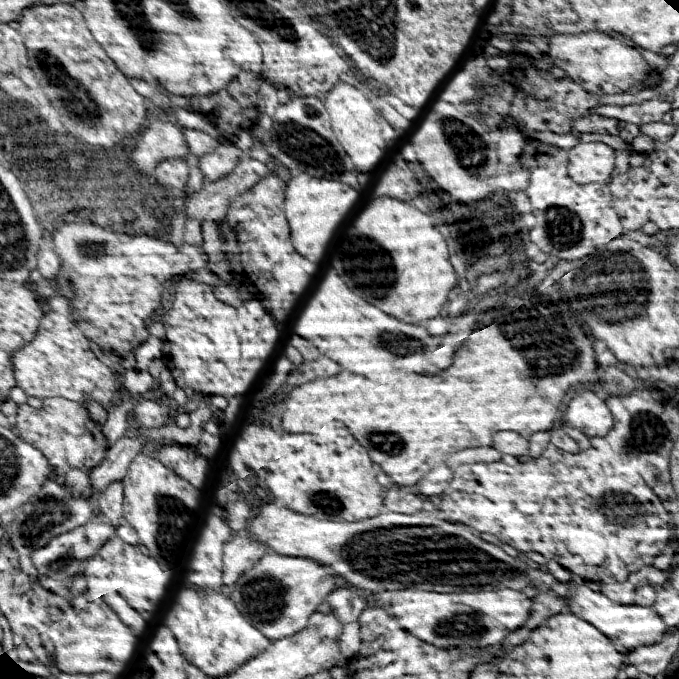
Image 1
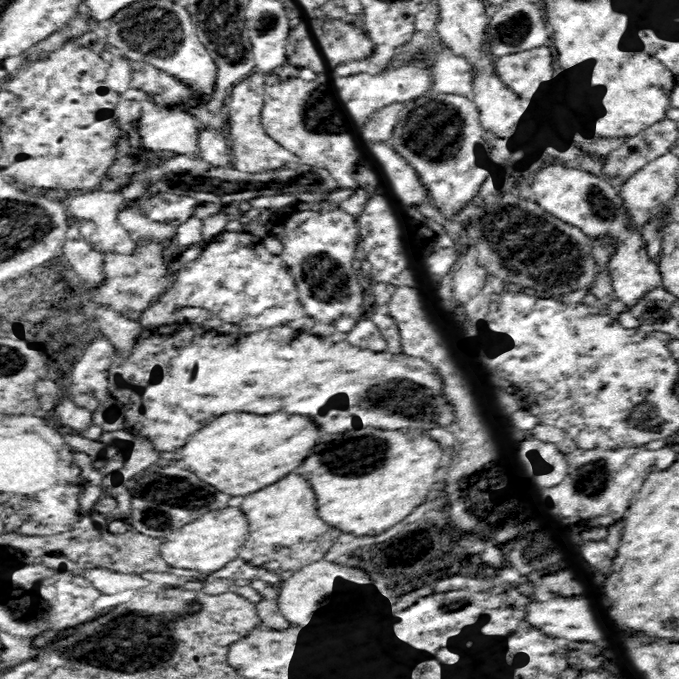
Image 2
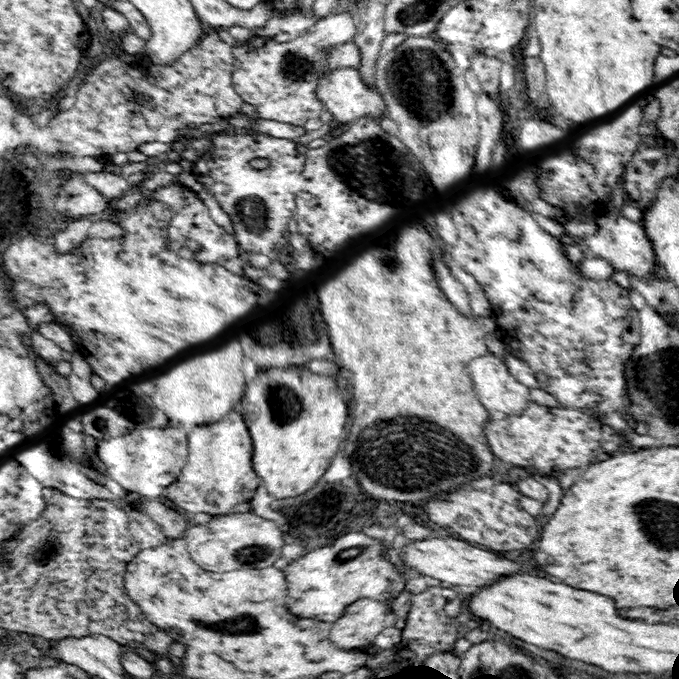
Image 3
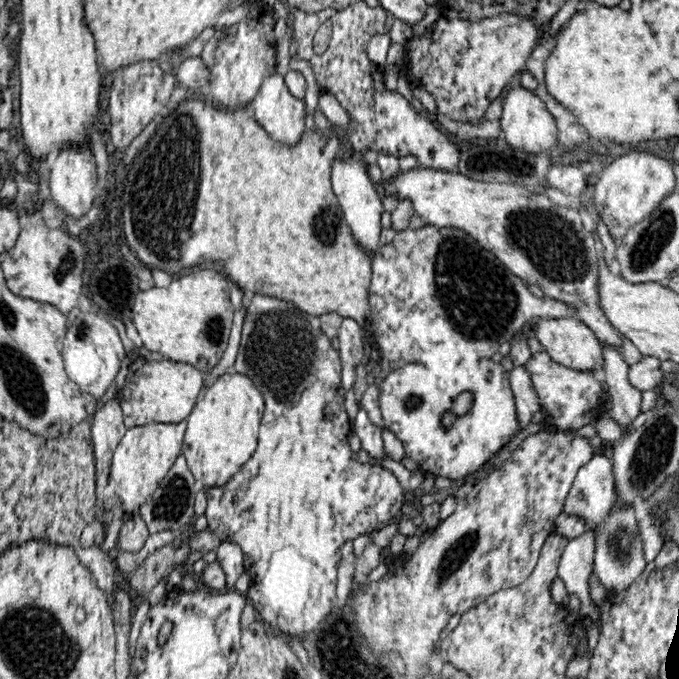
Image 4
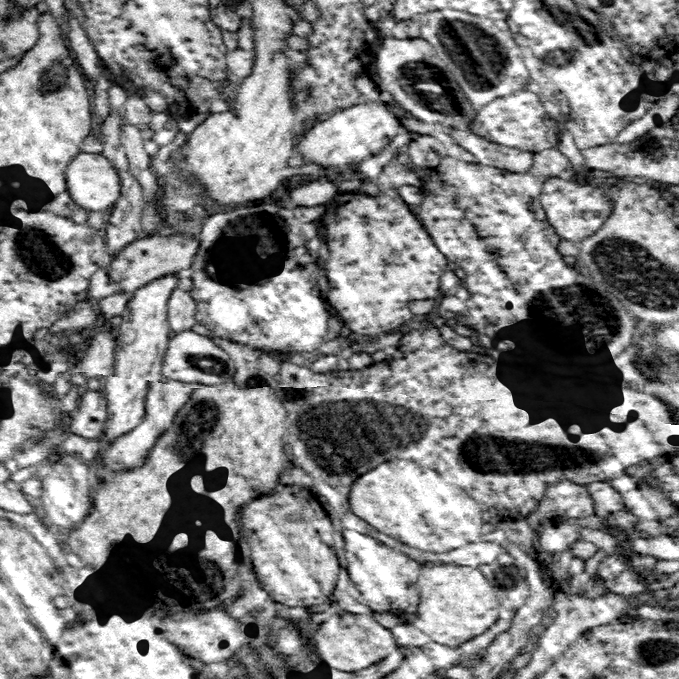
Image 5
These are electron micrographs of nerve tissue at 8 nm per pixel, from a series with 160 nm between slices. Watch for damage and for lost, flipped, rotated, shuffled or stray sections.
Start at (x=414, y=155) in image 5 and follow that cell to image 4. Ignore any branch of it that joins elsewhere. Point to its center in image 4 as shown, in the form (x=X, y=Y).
(x=619, y=562)

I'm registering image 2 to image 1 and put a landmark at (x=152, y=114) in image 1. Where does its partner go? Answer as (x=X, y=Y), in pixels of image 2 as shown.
(x=46, y=408)

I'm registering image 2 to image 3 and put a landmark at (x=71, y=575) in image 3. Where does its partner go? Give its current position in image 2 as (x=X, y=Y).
(x=167, y=673)

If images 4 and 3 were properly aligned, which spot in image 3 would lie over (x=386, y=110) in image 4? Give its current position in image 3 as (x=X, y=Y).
(x=511, y=244)

